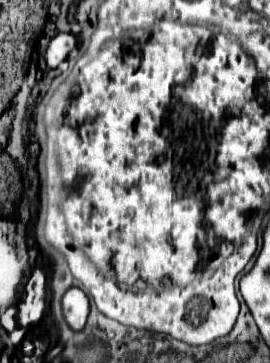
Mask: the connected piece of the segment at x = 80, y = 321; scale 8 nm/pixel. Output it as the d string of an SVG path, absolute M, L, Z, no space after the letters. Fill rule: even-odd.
M72 287L70 291L66 291L66 295L62 297L62 311L64 311L64 319L68 323L68 327L72 331L80 331L86 325L88 319L88 297L84 291Z

